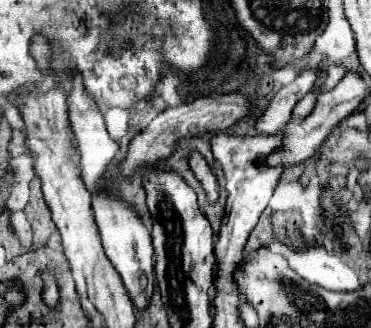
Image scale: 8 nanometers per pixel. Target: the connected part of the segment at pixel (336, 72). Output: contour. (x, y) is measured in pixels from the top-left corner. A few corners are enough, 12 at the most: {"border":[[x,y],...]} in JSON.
{"border":[[328,67],[324,89],[332,89],[346,75],[344,67]]}

